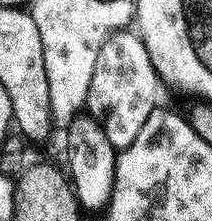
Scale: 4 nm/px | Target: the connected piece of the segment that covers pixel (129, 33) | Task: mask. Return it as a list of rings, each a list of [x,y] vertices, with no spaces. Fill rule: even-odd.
[[[132,30],[117,31],[110,35],[99,49],[95,68],[88,86],[85,107],[88,112],[105,113],[103,126],[115,149],[126,147],[135,139],[147,117],[156,107],[162,106],[168,90],[151,65],[150,54],[140,36]]]

